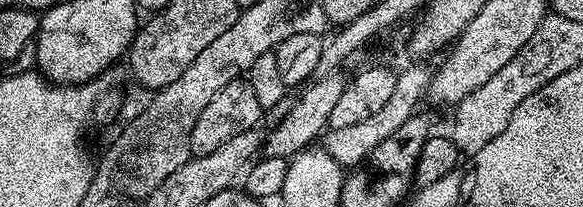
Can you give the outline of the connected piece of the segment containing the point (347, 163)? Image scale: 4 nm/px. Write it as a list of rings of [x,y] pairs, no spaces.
[[[412,62],[409,68],[399,69],[396,72],[394,82],[394,95],[386,106],[381,106],[370,118],[357,122],[355,126],[342,126],[341,128],[328,128],[322,137],[322,146],[345,170],[351,170],[368,157],[370,150],[376,149],[383,140],[395,134],[406,121],[415,116],[428,93],[428,87],[432,81],[432,72],[424,69],[420,62]]]

